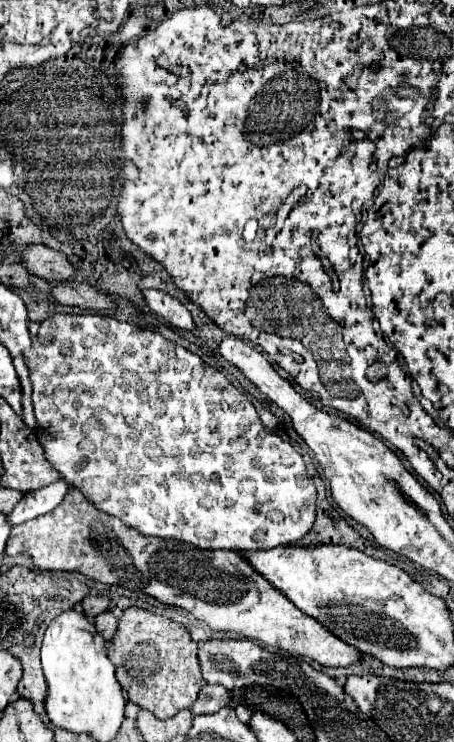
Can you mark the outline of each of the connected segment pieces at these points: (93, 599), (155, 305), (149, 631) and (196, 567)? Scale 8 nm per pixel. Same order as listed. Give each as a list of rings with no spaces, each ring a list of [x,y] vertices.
[[[85,596],[81,600],[81,610],[87,618],[95,618],[97,614],[107,610],[107,604],[109,604],[109,598],[105,596]]]
[[[153,288],[141,290],[141,294],[143,294],[147,306],[151,308],[151,312],[165,318],[171,326],[181,328],[181,330],[193,330],[195,328],[189,310],[171,294],[165,294],[165,292],[159,292]]]
[[[127,608],[119,618],[117,634],[111,638],[107,656],[115,666],[115,676],[123,690],[127,692],[129,702],[153,712],[157,718],[167,720],[179,710],[191,708],[195,704],[203,678],[197,660],[197,644],[191,640],[189,632],[181,624],[175,624],[163,616],[155,616],[143,608]]]
[[[69,488],[63,502],[49,514],[13,526],[5,554],[29,554],[39,570],[81,572],[93,582],[143,592],[167,606],[191,612],[215,632],[235,632],[291,656],[315,660],[321,666],[345,668],[361,658],[357,648],[341,642],[319,622],[297,610],[239,552],[197,550],[185,546],[185,542],[149,538],[125,526],[119,518],[99,512],[77,488]]]

